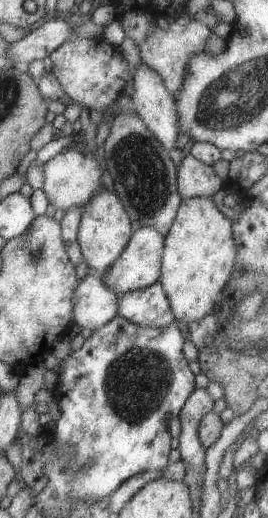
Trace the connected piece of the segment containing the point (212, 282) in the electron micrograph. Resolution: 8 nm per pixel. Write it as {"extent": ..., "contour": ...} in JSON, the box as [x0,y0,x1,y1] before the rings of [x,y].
{"extent":[157,197,237,327],"contour":[[[211,197],[181,199],[174,219],[163,237],[160,275],[157,279],[180,327],[202,319],[218,306],[221,291],[232,275],[237,259],[232,222],[220,213]]]}

